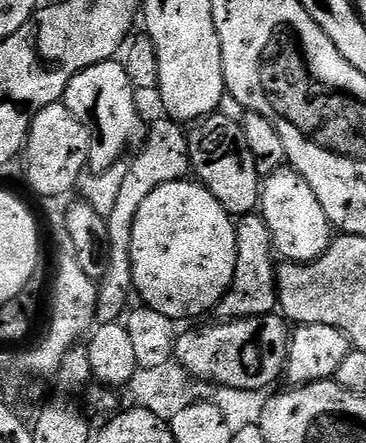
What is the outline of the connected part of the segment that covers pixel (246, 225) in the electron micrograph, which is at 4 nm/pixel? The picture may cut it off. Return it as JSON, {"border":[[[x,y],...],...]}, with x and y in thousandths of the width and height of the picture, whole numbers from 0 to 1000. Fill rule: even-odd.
{"border":[[[719,485],[658,488],[645,497],[645,628],[612,675],[596,688],[596,704],[612,718],[669,713],[738,713],[757,702],[754,657],[757,580],[749,576],[738,510],[727,510]]]}

